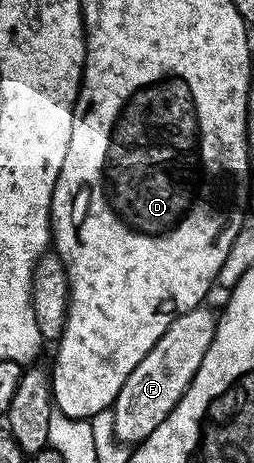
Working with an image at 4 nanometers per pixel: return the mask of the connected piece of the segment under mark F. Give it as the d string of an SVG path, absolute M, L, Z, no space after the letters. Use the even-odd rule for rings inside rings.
M196 309L177 317L153 345L150 353L129 373L121 393L115 398L115 437L124 445L138 445L169 417L193 381L205 353L215 336L216 316L207 309Z

